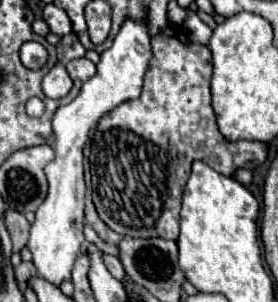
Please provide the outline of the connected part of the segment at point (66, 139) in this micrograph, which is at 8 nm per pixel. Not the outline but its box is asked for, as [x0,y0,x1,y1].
[27,21,151,285]

